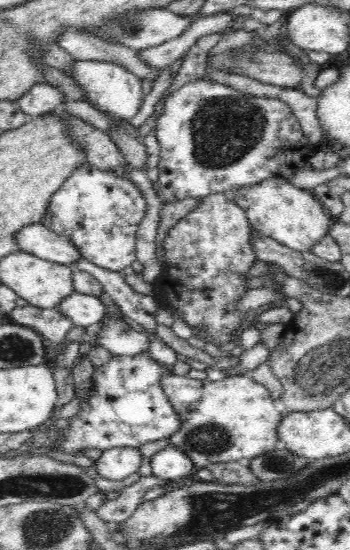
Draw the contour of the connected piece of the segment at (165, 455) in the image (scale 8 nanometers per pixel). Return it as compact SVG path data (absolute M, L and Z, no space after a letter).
M168 445L150 459L152 475L167 482L191 475L195 471L195 464L190 457L176 446Z

